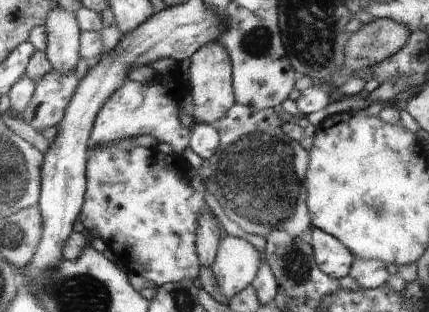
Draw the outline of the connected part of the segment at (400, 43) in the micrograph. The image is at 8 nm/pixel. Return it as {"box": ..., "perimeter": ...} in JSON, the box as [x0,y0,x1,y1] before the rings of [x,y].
{"box":[345,17,410,71],"perimeter":[[[382,17],[351,34],[345,63],[349,71],[378,65],[396,55],[408,41],[410,29],[390,17]]]}

